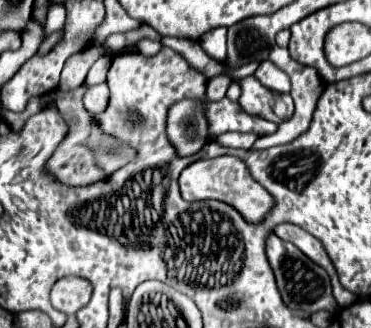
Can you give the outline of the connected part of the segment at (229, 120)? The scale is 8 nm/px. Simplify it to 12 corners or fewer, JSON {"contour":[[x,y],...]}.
{"contour":[[227,97],[207,102],[211,138],[229,131],[267,135],[273,122]]}

